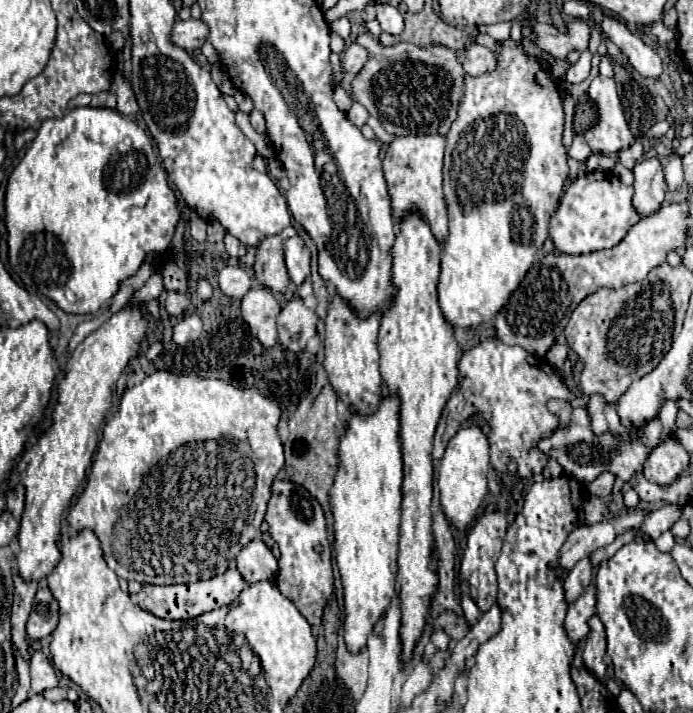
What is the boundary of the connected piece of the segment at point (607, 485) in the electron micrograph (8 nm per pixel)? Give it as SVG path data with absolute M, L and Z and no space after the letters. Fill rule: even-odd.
M603 472L603 474L601 474L597 480L593 480L587 488L589 488L589 492L591 492L591 494L595 494L597 498L607 500L607 498L609 498L609 494L611 494L611 488L613 488L613 480L615 480L615 476L613 476L613 474Z

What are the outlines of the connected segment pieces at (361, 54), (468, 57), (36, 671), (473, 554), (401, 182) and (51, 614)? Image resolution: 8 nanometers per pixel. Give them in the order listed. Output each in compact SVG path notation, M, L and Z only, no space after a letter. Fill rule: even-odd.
M351 44L351 46L347 46L347 50L343 52L341 66L343 66L345 72L357 74L357 72L365 66L365 60L369 60L369 52L365 52L365 48L361 48L359 44Z
M473 42L469 44L469 48L463 48L459 52L459 60L461 60L463 70L471 76L479 76L479 74L495 68L493 52L485 46L479 46L479 44L473 44Z
M37 650L31 656L31 696L41 694L43 690L55 688L55 686L57 686L57 676L51 662L41 650Z
M491 512L483 514L479 522L473 526L473 530L467 536L467 548L461 560L459 579L461 581L461 590L467 592L473 602L479 606L481 612L487 612L497 598L497 576L495 576L495 562L501 552L501 544L507 532L507 518L501 512Z
M423 134L423 136L397 136L385 154L383 172L387 188L391 194L391 206L395 222L409 212L417 210L423 214L425 222L431 226L437 240L447 238L447 208L443 188L441 188L441 168L443 168L443 150L445 138L441 134Z
M41 586L37 590L33 610L27 620L27 636L29 640L41 640L49 636L57 626L57 600L51 596L51 592Z

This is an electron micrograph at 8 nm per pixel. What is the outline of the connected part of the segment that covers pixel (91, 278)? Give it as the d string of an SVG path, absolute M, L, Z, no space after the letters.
M93 106L73 108L73 110L65 112L65 116L49 118L49 120L45 120L41 124L33 144L27 148L23 160L15 166L15 170L9 176L7 192L5 192L5 216L7 216L7 224L5 226L7 226L9 262L11 262L13 270L15 270L15 274L21 278L21 282L27 288L35 288L43 296L51 298L61 310L71 312L71 314L95 314L105 302L109 302L117 294L121 282L125 282L133 274L137 274L141 264L151 254L165 254L165 252L169 254L175 228L177 228L177 224L181 220L175 192L173 192L173 188L167 182L167 174L161 168L161 164L159 164L157 152L155 152L147 132L141 126L137 126L137 122L133 122L131 118L123 116L117 110L93 108Z

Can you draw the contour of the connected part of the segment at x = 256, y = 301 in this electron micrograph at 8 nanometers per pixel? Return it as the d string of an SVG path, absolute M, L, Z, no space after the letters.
M253 286L241 300L241 316L265 348L271 348L277 342L275 318L279 310L281 306L271 290L263 286Z

